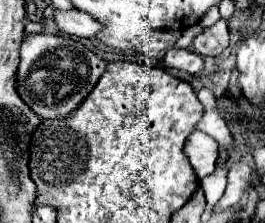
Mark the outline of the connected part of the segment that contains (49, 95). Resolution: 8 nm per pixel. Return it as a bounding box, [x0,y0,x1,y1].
[18,34,106,118]

